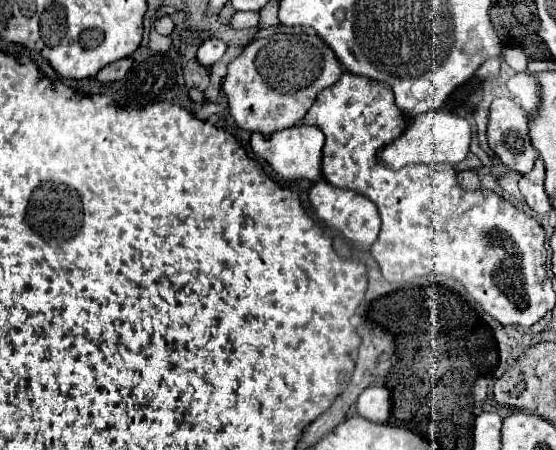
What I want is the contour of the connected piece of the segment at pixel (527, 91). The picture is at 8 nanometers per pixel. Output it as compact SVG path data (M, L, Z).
M515 73L509 81L507 81L507 89L509 93L519 101L519 105L525 109L525 111L533 111L537 107L537 101L539 101L539 87L537 87L537 81L531 79L529 75L523 75L523 73Z

